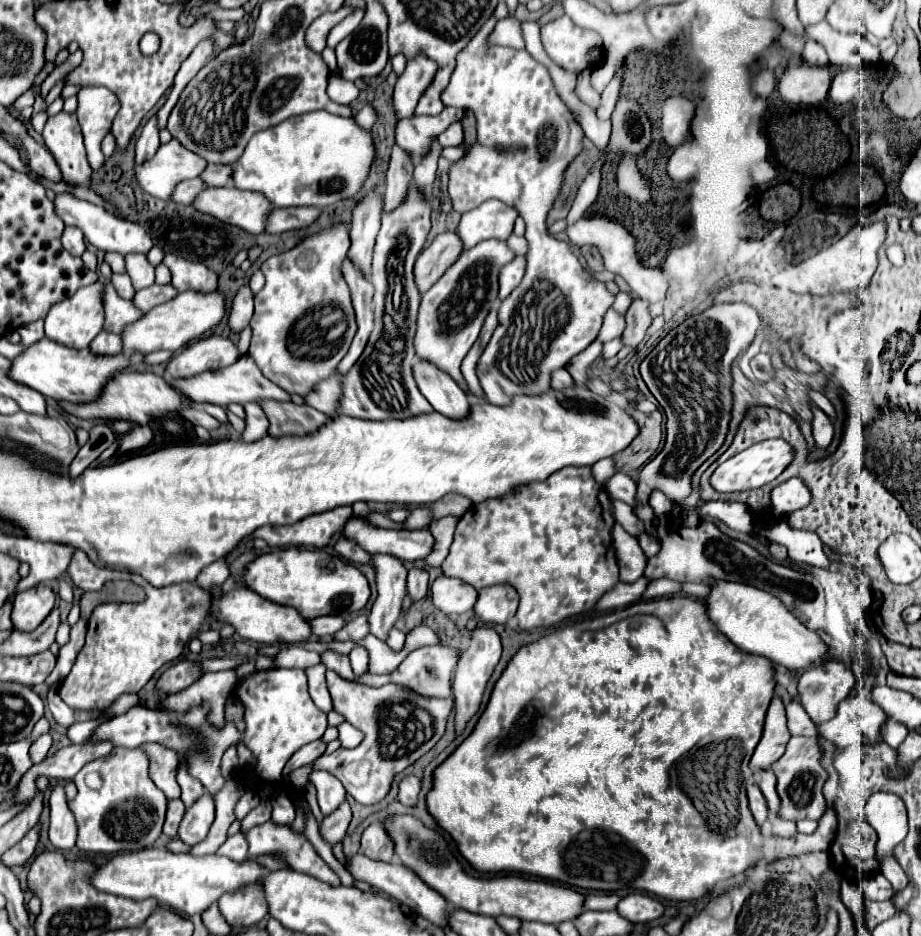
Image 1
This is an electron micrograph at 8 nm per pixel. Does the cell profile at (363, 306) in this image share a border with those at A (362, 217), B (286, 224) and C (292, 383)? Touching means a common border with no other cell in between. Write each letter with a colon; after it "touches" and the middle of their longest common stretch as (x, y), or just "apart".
A: touches (357, 267)
B: apart
C: touches (353, 310)

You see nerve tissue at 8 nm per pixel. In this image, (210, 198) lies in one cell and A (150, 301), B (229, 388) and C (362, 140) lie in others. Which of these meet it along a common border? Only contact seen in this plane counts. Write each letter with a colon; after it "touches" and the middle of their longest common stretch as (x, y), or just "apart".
A: apart
B: apart
C: touches (252, 191)

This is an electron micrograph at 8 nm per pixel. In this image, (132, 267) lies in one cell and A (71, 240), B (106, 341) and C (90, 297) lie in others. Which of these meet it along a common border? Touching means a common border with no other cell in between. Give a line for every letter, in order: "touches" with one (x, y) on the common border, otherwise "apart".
A: apart
B: apart
C: apart

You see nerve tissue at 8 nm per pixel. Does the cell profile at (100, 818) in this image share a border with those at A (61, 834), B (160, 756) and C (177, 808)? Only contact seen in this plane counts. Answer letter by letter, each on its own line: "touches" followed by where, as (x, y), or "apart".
A: touches (75, 822)
B: touches (149, 775)
C: touches (164, 818)

